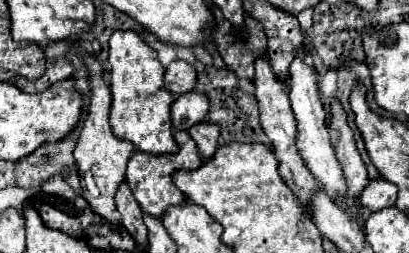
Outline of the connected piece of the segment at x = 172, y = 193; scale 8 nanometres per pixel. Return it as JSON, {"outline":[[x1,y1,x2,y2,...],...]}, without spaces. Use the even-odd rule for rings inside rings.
{"outline":[[181,130,175,132,175,140,179,144,179,152,177,154,163,154,163,156,151,156,151,154,139,154,135,150,135,156,131,156,131,162,127,166,127,184,133,190,135,200,139,202,141,210,149,216,155,216,161,220,161,216,167,212,167,208,171,206,181,206,185,202,185,194,173,184,173,174,177,170,197,170,201,166,201,156,197,152,197,146,193,142,193,138,189,136,189,132]]}

